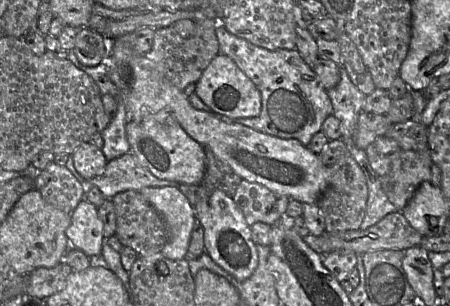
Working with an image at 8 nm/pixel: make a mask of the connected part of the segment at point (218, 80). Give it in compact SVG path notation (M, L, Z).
M222 53L215 56L204 70L196 83L195 93L214 113L232 120L253 118L261 113L261 94L258 88L230 57Z

